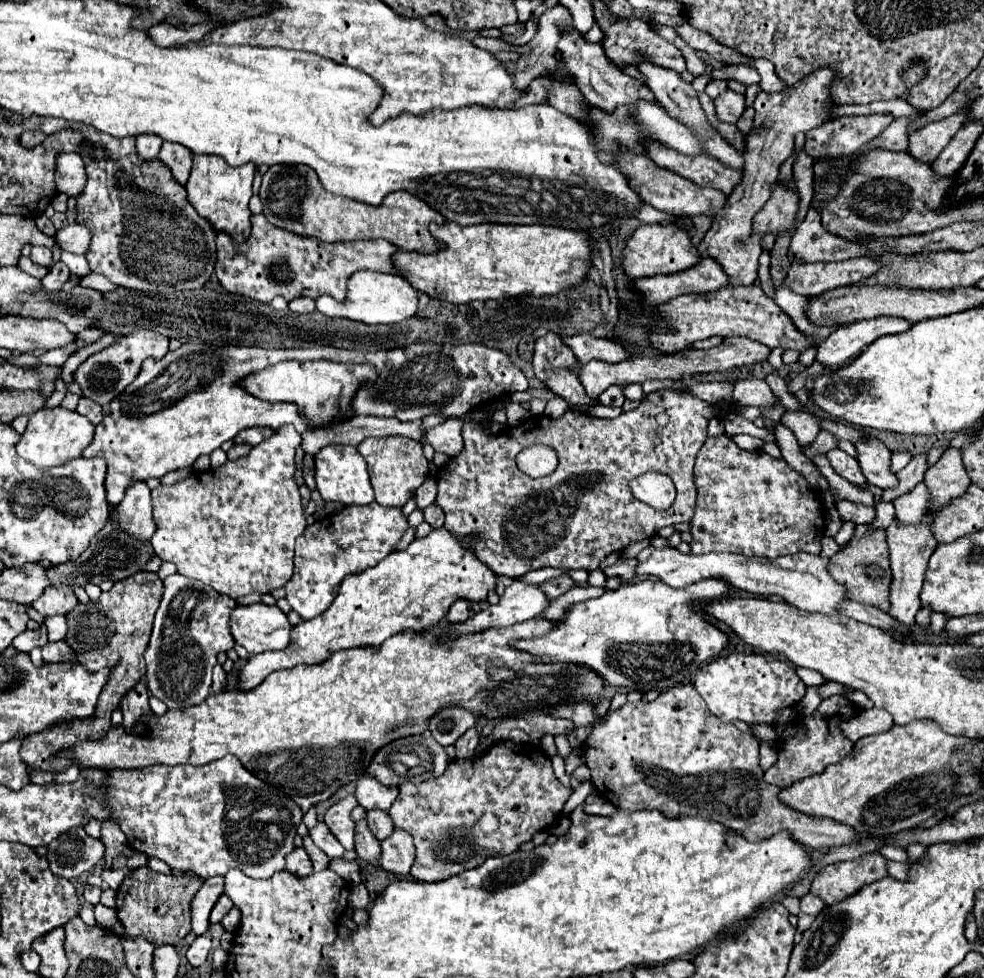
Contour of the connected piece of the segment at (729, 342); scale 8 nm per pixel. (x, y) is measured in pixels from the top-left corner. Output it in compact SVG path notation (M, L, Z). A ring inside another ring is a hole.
M731 336L725 338L723 344L719 344L717 348L711 350L683 350L677 352L673 356L659 356L659 358L647 358L647 356L631 356L623 362L617 364L607 364L607 362L587 362L579 366L577 378L583 384L583 388L587 390L587 396L597 400L597 396L601 392L605 392L609 386L617 384L617 386L627 386L627 384L643 384L645 380L663 380L663 378L671 378L671 380L679 380L685 376L693 376L693 374L705 374L705 372L723 372L727 368L737 368L737 366L745 366L745 364L757 364L767 360L769 356L769 348L753 342L749 338L739 338L739 336Z

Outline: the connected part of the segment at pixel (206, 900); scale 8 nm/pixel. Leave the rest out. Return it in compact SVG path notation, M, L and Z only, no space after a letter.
M223 876L219 878L207 878L201 890L195 894L191 904L191 920L193 920L193 932L205 934L209 928L209 912L223 894Z

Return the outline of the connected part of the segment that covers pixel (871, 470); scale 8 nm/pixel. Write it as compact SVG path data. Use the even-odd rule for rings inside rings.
M867 436L867 440L857 442L857 460L869 484L889 490L895 486L897 474L891 472L891 450L877 438Z

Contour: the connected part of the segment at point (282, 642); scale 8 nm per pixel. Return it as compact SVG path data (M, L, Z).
M257 602L257 604L249 604L249 606L237 606L231 612L231 636L249 654L259 654L259 652L267 652L267 650L283 650L289 644L289 632L291 632L291 624L289 624L287 616L275 604L265 606L265 604Z

